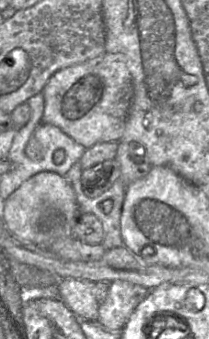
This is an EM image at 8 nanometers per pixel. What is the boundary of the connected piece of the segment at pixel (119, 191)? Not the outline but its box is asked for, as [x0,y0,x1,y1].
[65,161,127,250]

